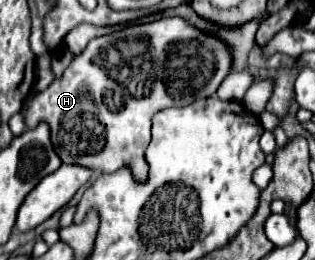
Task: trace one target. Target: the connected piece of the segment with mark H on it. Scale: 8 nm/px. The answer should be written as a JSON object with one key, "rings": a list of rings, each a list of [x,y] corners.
{"rings":[[[174,16],[174,18],[160,18],[156,22],[148,22],[148,24],[136,24],[136,26],[126,26],[124,30],[120,32],[112,32],[112,34],[106,34],[106,36],[100,36],[100,38],[94,38],[86,50],[82,54],[78,54],[70,66],[64,70],[64,74],[52,82],[52,86],[46,90],[46,92],[40,92],[40,94],[34,94],[30,100],[24,100],[24,106],[22,106],[22,114],[24,114],[24,122],[28,128],[34,128],[38,122],[46,120],[48,126],[50,126],[50,132],[52,132],[52,144],[56,148],[56,152],[60,154],[62,162],[64,164],[78,164],[78,166],[84,166],[84,168],[90,168],[90,170],[98,170],[102,174],[112,174],[112,172],[118,172],[120,168],[130,168],[132,174],[136,174],[138,178],[144,178],[146,176],[146,170],[148,170],[148,164],[144,160],[144,150],[146,146],[150,144],[150,128],[152,128],[152,116],[164,108],[170,108],[170,106],[188,106],[190,102],[194,100],[200,100],[200,98],[208,98],[212,94],[216,94],[218,86],[222,84],[222,80],[230,74],[232,70],[232,48],[228,46],[228,42],[224,42],[222,38],[214,36],[214,34],[208,34],[196,26],[190,26],[186,20],[182,20],[180,16]]]}

